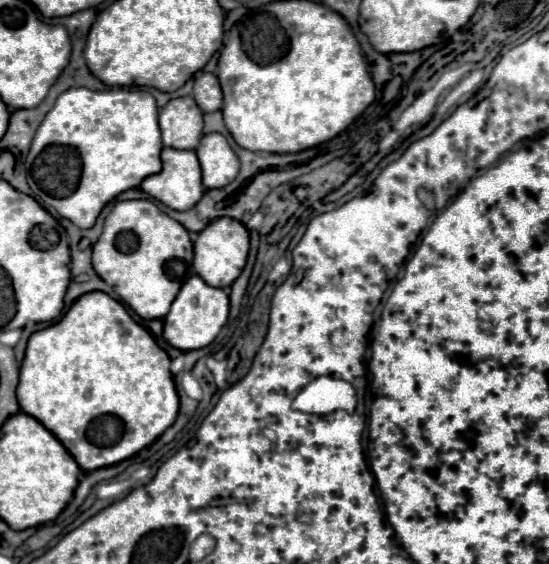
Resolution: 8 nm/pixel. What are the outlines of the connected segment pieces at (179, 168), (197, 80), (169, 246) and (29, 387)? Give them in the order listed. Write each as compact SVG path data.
M164 149L162 151L162 171L156 175L150 175L142 181L142 189L158 199L160 203L164 203L170 209L176 211L188 211L192 209L204 195L204 185L200 179L200 163L196 159L194 151L178 151L178 149Z
M196 73L194 75L194 91L192 97L196 99L198 107L204 113L212 113L222 109L222 89L214 73Z
M148 199L120 201L104 221L104 231L94 247L92 265L94 271L120 295L120 299L134 309L136 315L140 315L142 319L164 319L182 283L194 275L192 241L188 237L188 231L178 221L162 213L152 201Z
M102 291L82 295L54 325L32 333L20 368L20 410L38 419L70 451L84 471L116 465L150 446L176 419L178 393L170 373L170 357L140 327L122 303Z

